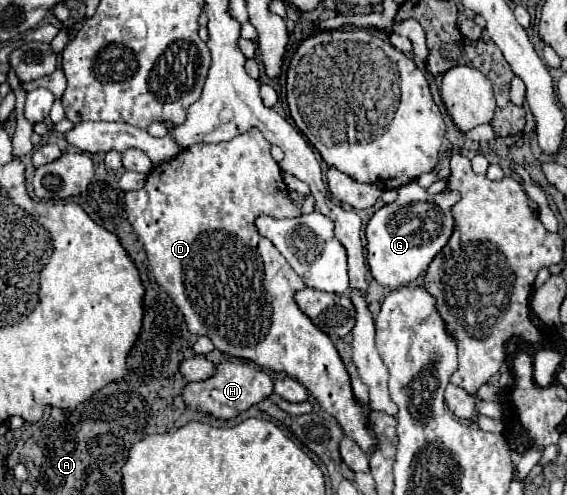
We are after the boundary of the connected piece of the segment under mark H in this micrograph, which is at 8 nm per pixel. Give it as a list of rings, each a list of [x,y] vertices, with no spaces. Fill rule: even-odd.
[[[219,363],[217,371],[211,379],[187,383],[183,391],[183,399],[191,409],[199,409],[203,413],[211,413],[217,419],[233,419],[239,413],[247,411],[251,405],[261,403],[273,393],[273,379],[261,369],[249,369],[247,363]]]

